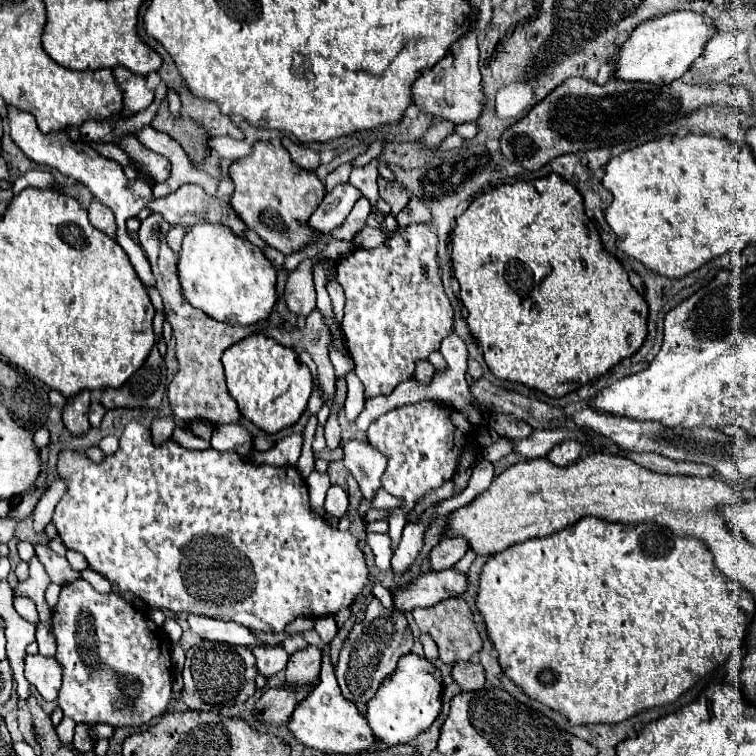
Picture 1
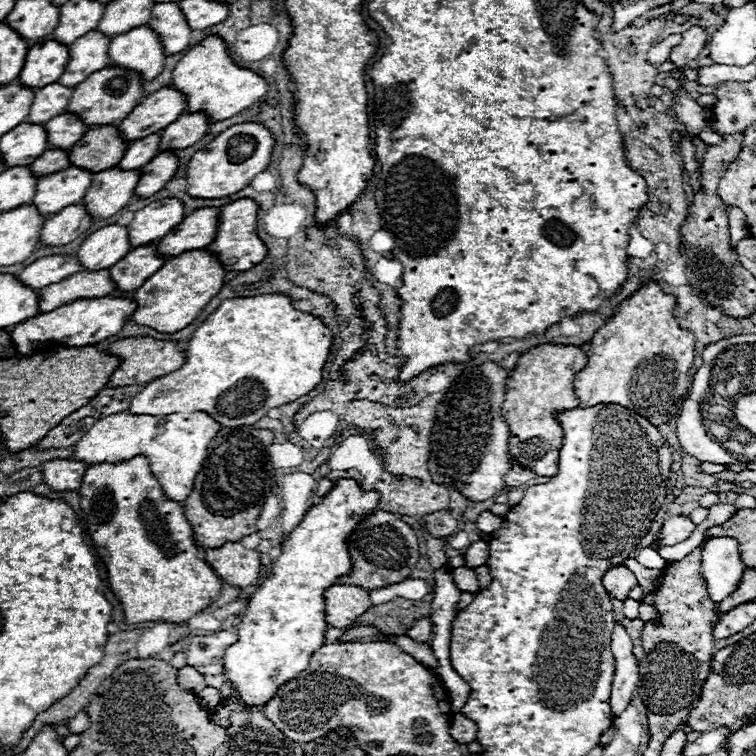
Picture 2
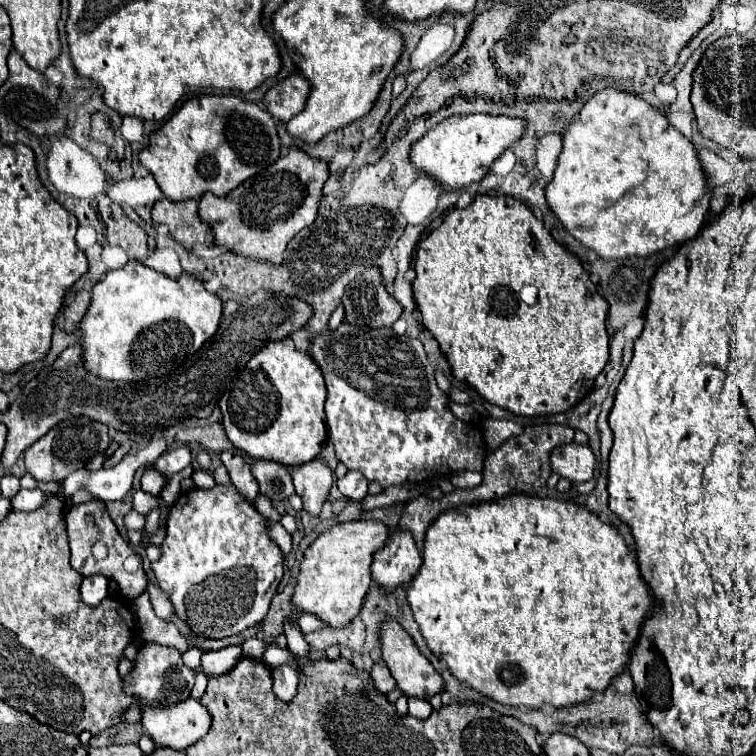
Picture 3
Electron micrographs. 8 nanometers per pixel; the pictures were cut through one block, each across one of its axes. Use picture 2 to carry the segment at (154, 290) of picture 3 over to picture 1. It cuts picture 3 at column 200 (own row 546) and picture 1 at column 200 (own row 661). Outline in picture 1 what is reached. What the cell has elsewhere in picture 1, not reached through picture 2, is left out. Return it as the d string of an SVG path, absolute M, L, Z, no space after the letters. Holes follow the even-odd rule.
M196 224L186 232L178 256L178 278L186 302L228 324L250 326L266 320L278 298L276 270L264 252L218 224Z

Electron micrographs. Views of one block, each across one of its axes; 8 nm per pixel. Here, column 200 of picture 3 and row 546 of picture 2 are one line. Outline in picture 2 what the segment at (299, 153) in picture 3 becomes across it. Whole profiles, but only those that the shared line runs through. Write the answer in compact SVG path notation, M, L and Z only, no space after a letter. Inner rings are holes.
M242 426L236 432L220 430L216 438L208 446L208 456L202 464L202 470L196 476L192 494L182 502L184 514L188 522L192 524L192 534L198 544L198 548L218 548L226 542L240 542L244 536L250 536L256 532L256 520L260 516L260 506L266 494L272 492L274 486L274 468L268 460L268 446L272 444L274 434L270 430L254 430L250 426Z

